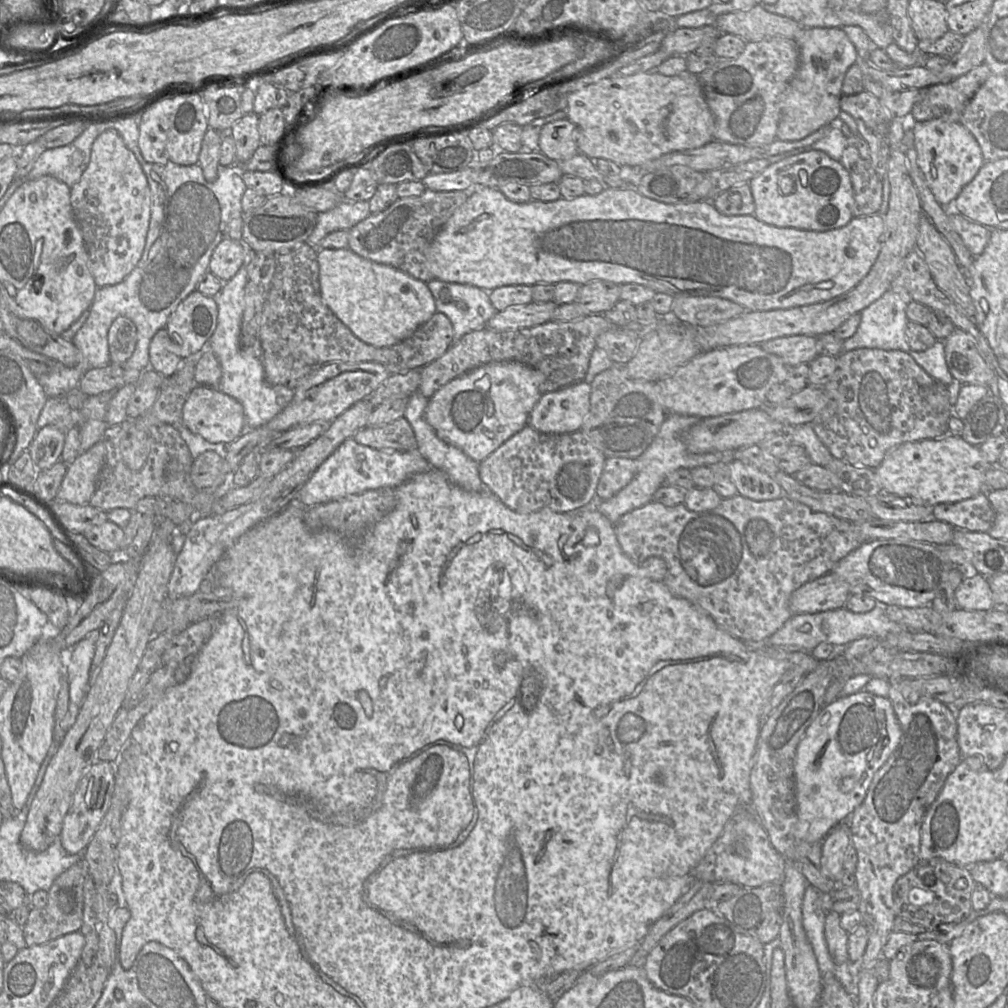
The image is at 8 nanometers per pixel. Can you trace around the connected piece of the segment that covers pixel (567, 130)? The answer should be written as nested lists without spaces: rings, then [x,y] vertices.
[[[567,118],[547,123],[540,132],[539,151],[556,161],[580,153],[577,145],[577,126]]]

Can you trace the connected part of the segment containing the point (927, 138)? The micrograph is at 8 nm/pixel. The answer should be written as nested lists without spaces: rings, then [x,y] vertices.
[[[932,118],[912,122],[916,162],[922,171],[935,199],[947,209],[962,188],[976,175],[984,163],[981,148],[971,132],[958,122],[946,122]]]

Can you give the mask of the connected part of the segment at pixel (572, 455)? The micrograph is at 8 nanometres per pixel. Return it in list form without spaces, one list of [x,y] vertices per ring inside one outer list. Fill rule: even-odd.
[[[527,425],[479,463],[479,475],[485,489],[515,512],[549,509],[567,513],[597,501],[596,489],[606,459],[580,430],[545,434]]]

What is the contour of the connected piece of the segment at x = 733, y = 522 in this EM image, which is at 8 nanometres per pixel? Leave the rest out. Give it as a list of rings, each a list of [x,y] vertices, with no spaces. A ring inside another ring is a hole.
[[[741,495],[722,499],[721,503],[714,509],[704,512],[694,512],[689,510],[684,504],[676,506],[664,506],[658,502],[648,504],[625,514],[614,525],[616,537],[622,551],[636,564],[640,565],[649,557],[660,557],[667,565],[667,573],[663,580],[671,594],[675,597],[683,598],[706,612],[716,623],[716,625],[727,633],[742,641],[763,642],[776,633],[792,616],[789,608],[790,596],[805,583],[818,579],[830,573],[835,565],[857,549],[863,543],[862,532],[856,523],[843,520],[832,515],[814,512],[809,507],[801,504],[787,496],[776,500],[754,501]]]

